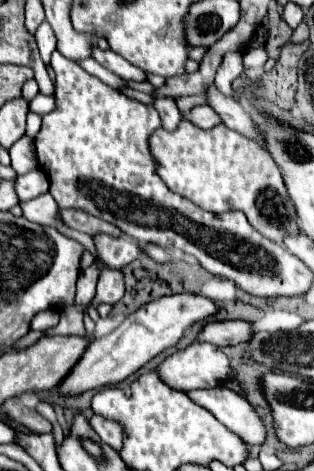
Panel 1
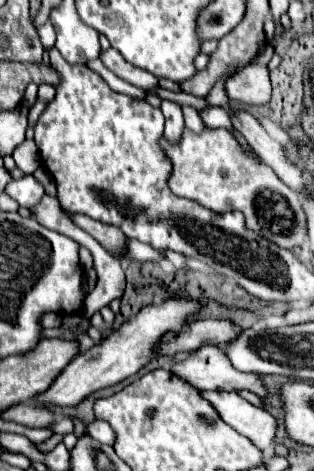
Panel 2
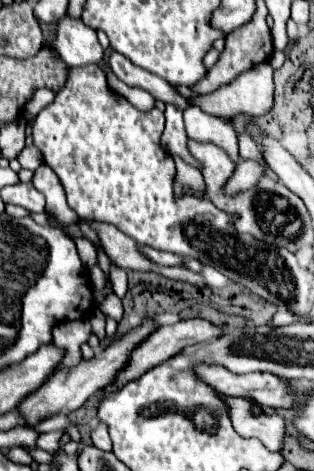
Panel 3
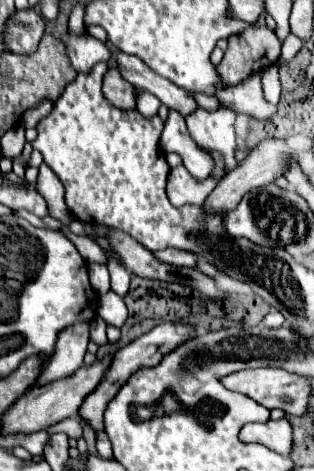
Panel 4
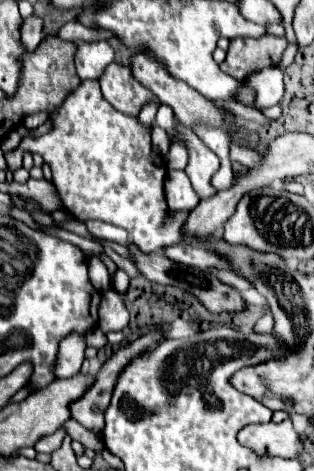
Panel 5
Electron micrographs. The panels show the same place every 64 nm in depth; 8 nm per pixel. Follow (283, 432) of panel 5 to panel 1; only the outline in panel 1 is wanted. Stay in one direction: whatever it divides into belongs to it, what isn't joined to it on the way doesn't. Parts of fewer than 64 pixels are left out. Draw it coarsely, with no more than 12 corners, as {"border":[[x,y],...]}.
{"border":[[230,388],[188,392],[244,442],[262,446],[266,424]]}

